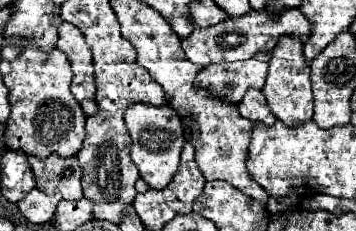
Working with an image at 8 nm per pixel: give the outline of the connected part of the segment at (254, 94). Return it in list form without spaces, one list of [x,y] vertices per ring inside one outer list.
[[[249,90],[245,94],[245,98],[239,104],[239,114],[243,118],[249,118],[251,122],[263,122],[265,126],[271,126],[277,120],[271,114],[271,110],[269,110],[269,106],[267,106],[265,96],[263,96],[261,90]]]

